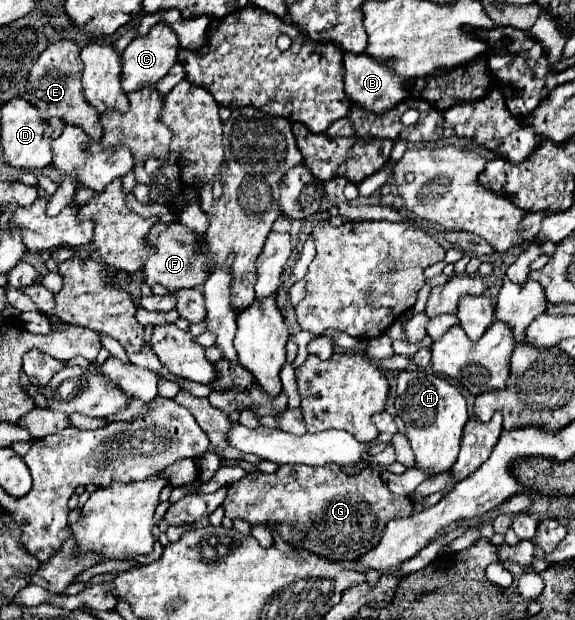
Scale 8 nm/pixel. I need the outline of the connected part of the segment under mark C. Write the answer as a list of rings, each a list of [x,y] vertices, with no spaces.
[[[164,23],[154,25],[144,37],[136,37],[122,53],[124,91],[132,93],[146,83],[156,83],[158,79],[162,79],[170,71],[170,67],[178,63],[178,49],[180,49],[180,41],[176,39],[176,33],[172,33],[172,29],[168,29]]]

